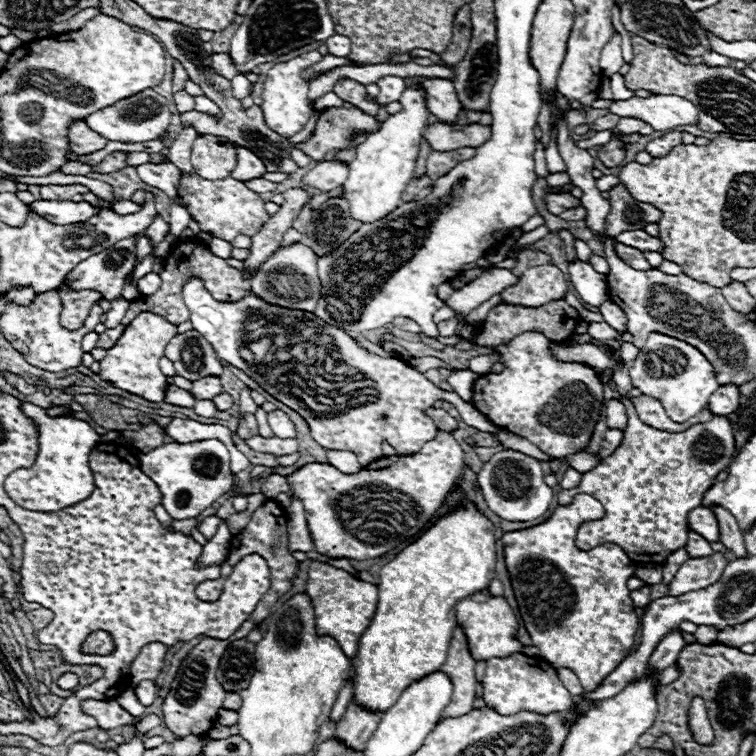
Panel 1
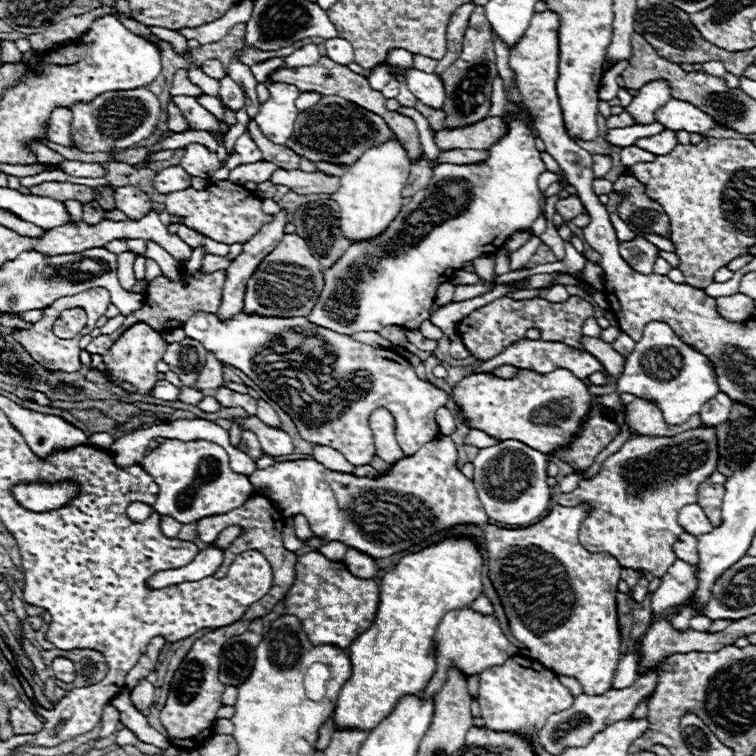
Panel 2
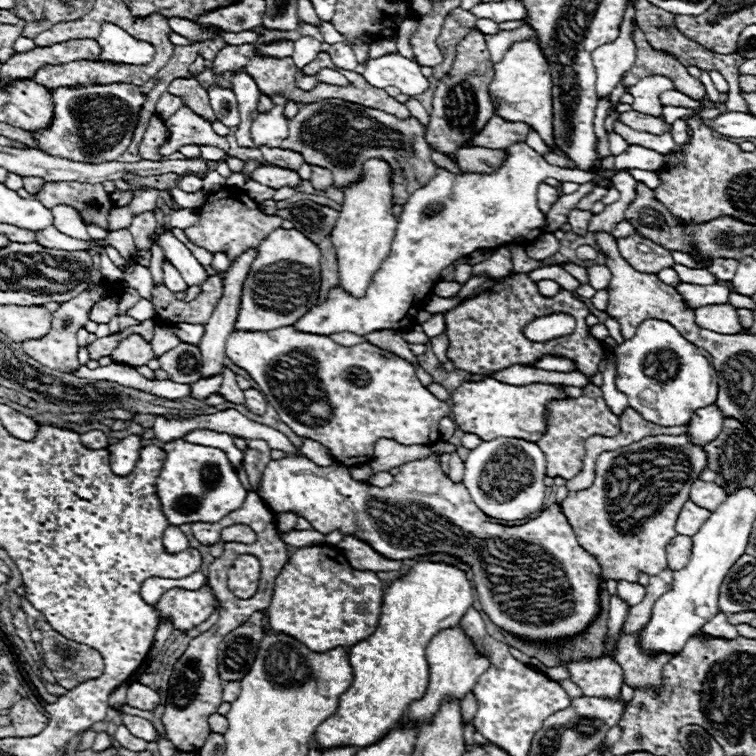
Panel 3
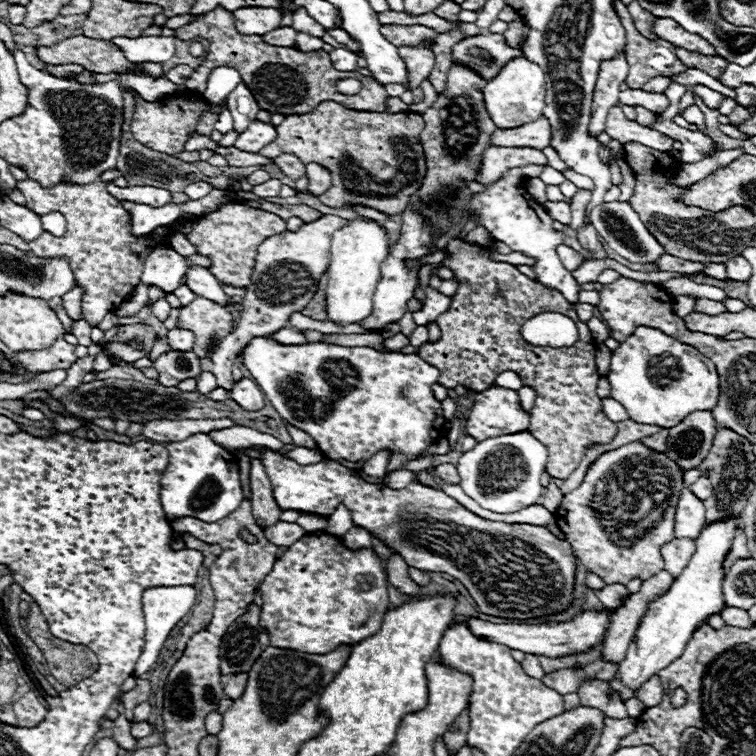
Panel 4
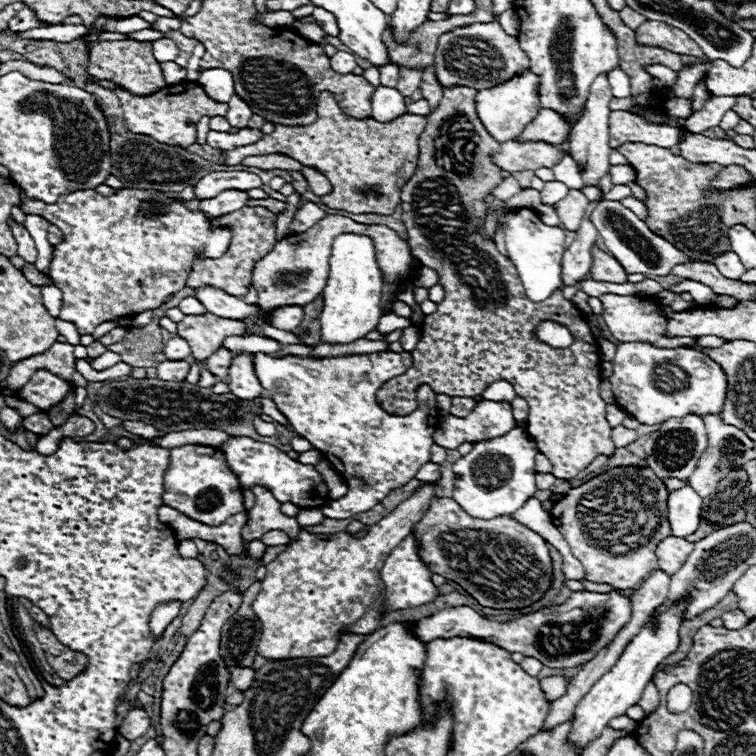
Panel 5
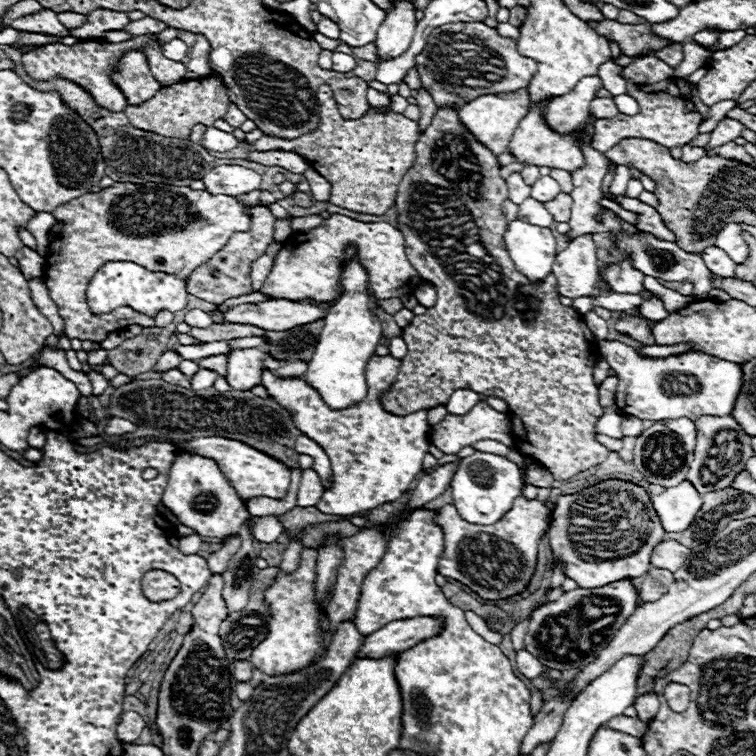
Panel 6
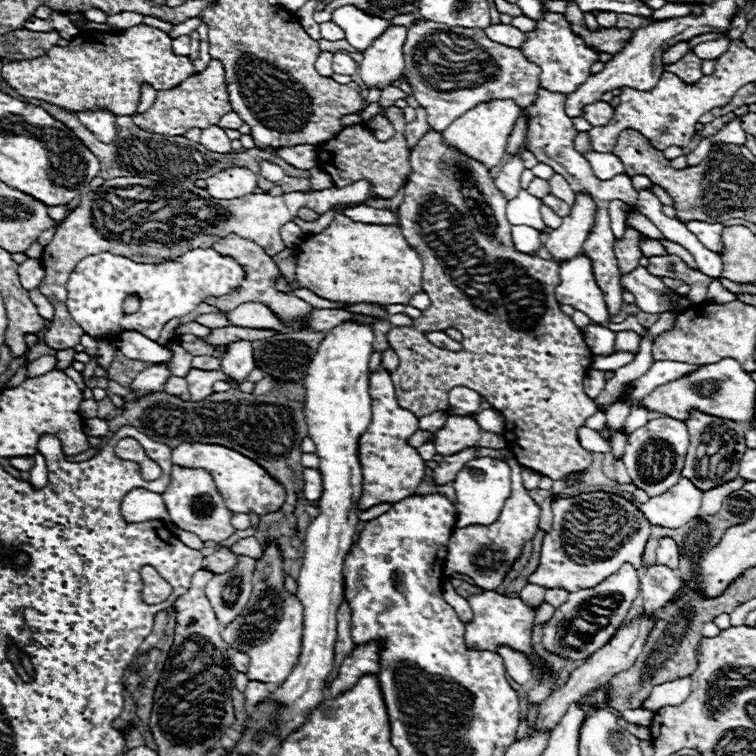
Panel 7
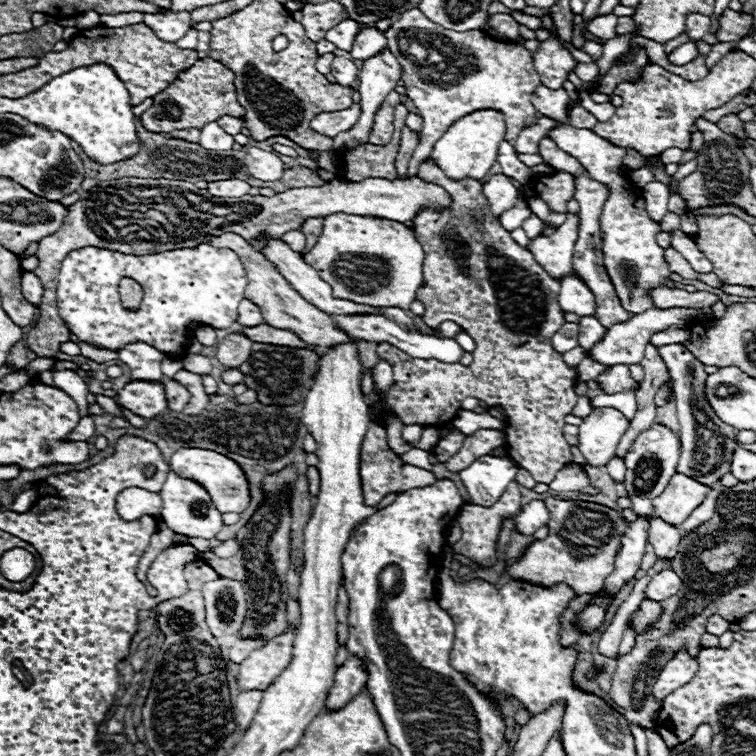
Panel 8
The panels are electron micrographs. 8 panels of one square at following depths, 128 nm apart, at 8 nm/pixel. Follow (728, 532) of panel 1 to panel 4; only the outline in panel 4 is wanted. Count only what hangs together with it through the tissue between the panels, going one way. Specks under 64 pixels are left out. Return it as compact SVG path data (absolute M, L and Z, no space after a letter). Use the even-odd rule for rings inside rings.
M700 476L692 486L690 486L690 490L700 498L700 500L704 500L704 498L708 498L708 496L712 496L712 482L710 482L710 478L708 476Z

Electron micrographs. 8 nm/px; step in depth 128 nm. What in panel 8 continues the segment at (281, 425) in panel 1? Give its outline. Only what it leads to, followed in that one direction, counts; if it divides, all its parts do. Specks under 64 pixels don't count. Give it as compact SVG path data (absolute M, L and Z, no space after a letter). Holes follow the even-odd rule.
M232 332L218 344L216 356L226 368L238 368L242 362L248 360L252 344L254 342L248 340L242 332Z

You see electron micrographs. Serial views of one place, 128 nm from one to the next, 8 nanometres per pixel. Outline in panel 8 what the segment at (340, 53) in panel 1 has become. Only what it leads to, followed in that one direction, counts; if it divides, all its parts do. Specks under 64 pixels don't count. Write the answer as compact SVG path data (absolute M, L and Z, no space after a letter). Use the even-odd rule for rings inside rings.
M336 56L334 62L332 62L332 72L330 74L336 78L336 84L340 84L340 86L352 86L356 82L358 68L356 68L356 64L352 60Z

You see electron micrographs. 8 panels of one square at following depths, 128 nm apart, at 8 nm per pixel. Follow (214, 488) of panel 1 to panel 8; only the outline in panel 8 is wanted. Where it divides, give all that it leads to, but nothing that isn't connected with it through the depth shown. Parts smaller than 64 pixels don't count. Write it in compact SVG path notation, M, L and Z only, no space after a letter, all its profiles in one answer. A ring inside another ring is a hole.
M168 472L168 478L160 490L160 496L162 496L162 514L160 518L164 520L164 524L178 532L178 534L184 534L188 538L214 538L220 528L222 528L222 514L216 510L216 506L212 504L210 500L210 494L196 482L192 480L186 480L186 478L180 478L176 476L174 472Z

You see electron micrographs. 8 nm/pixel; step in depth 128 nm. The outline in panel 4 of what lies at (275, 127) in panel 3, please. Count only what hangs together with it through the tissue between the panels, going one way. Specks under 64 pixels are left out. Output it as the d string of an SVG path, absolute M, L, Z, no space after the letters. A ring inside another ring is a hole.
M252 122L248 126L248 130L244 130L238 140L234 142L236 148L244 150L244 152L258 152L260 148L264 148L266 144L270 144L276 138L276 130L272 124L264 124L264 122Z

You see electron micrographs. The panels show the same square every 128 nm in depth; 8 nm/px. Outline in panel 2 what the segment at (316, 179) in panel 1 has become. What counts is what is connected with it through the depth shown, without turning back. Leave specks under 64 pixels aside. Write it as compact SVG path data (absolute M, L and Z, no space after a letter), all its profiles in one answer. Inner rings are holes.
M278 168L270 182L276 186L288 186L296 194L334 194L338 190L338 178L330 178L320 172L302 170L282 170Z

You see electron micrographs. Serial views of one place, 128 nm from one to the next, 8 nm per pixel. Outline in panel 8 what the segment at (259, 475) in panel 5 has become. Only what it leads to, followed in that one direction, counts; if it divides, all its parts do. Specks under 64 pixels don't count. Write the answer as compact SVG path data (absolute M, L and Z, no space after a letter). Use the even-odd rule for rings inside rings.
M180 448L172 454L170 468L176 470L176 474L180 474L182 478L196 478L196 482L200 482L200 486L204 486L208 494L212 494L212 502L216 502L220 512L242 512L248 506L250 496L244 472L234 460L218 452L202 448Z

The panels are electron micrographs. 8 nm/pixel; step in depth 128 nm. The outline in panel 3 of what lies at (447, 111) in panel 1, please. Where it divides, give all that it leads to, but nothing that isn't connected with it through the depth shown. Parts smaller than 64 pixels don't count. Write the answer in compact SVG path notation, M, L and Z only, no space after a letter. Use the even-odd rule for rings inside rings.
M398 52L384 54L380 58L374 58L372 64L366 64L364 78L376 88L396 86L402 94L408 94L408 96L422 94L430 84L422 76L420 66Z

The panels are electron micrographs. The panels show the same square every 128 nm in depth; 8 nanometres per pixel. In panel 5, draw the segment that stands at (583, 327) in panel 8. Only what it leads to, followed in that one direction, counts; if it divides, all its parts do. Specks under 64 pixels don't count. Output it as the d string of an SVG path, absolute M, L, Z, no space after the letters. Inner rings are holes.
M622 342L612 360L614 374L608 378L612 382L612 392L616 404L622 406L640 424L662 424L670 418L682 418L686 414L720 414L726 400L726 374L718 362L694 348L654 348L642 342ZM668 364L670 368L662 366ZM662 380L676 388L674 392L664 392L656 384Z

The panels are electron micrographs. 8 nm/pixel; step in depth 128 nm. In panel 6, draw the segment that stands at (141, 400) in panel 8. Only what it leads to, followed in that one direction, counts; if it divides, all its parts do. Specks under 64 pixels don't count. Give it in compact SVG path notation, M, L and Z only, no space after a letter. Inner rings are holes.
M168 350L166 354L162 354L160 358L158 358L158 362L156 362L156 366L154 366L154 370L156 372L160 372L160 374L164 374L166 370L172 370L172 368L178 368L178 364L180 364L180 356L174 352L174 350Z

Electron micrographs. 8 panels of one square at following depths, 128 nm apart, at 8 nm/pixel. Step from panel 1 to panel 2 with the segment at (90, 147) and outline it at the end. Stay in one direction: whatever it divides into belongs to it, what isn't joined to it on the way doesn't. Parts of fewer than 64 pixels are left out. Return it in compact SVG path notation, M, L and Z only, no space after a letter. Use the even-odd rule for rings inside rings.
M68 108L52 110L50 120L46 122L46 140L62 144L62 146L72 146L70 120L72 120L72 114Z

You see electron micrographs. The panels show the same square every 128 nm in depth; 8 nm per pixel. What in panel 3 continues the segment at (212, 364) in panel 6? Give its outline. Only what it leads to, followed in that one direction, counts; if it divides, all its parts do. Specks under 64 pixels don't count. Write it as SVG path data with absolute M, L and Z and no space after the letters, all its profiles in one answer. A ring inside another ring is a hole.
M276 228L260 242L258 256L242 286L240 310L234 330L274 330L302 318L318 300L320 292L320 248L300 230ZM224 368L222 372L222 382L224 386L220 386L220 394L228 400L228 402L234 402L234 404L244 404L244 392L238 388L236 384L236 374L230 370L230 368Z

